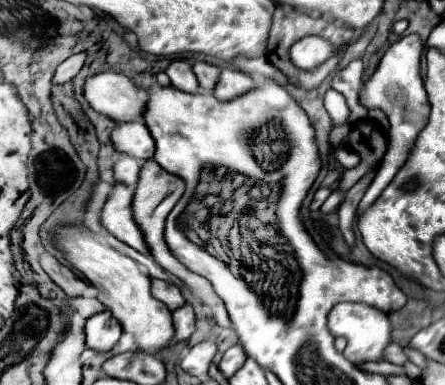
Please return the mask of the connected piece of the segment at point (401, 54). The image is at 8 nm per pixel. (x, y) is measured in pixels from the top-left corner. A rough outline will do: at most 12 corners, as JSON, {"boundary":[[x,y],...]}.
{"boundary":[[417,34],[389,46],[359,96],[389,118],[389,150],[357,214],[405,164],[429,118]]}

